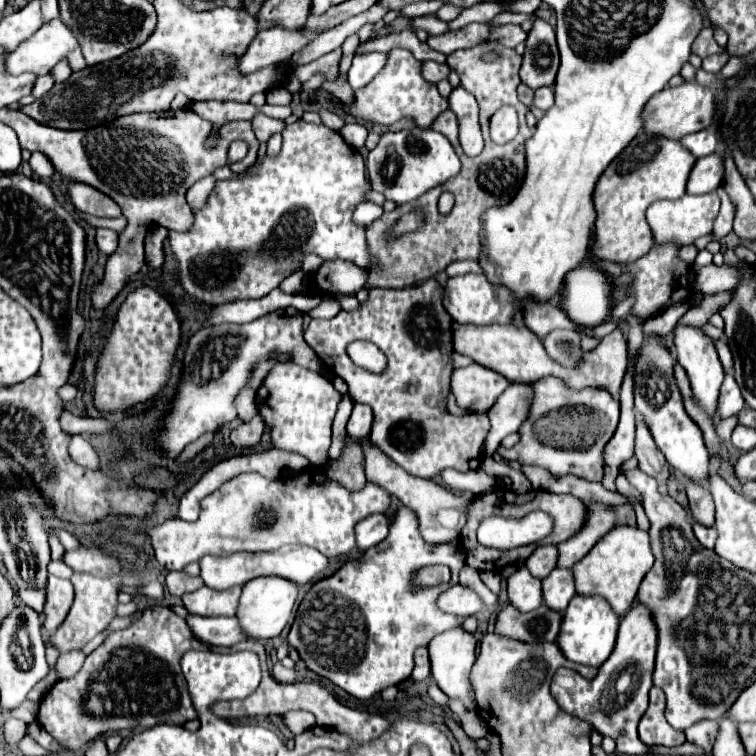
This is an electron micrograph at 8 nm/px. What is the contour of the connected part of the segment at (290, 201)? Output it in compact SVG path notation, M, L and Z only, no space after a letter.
M298 120L294 124L288 124L284 130L282 130L282 150L276 158L264 158L260 168L246 176L246 178L240 178L240 180L224 180L224 182L218 182L216 190L210 194L208 198L208 204L202 208L202 210L194 210L194 226L188 230L188 232L170 232L170 246L178 258L178 272L180 272L180 284L186 288L186 292L202 302L208 302L208 304L228 304L228 302L236 302L236 300L246 300L246 298L262 298L266 296L268 292L272 292L274 288L280 286L280 282L290 276L292 272L300 270L302 268L302 260L308 252L314 252L318 254L320 258L324 260L348 260L348 262L354 262L356 266L360 268L368 268L368 252L366 252L366 238L364 238L364 228L354 224L352 222L352 214L356 210L358 204L366 202L366 192L370 190L370 180L366 182L366 166L364 166L364 158L362 154L352 148L350 144L344 142L344 138L322 126L322 124L308 124L304 120Z

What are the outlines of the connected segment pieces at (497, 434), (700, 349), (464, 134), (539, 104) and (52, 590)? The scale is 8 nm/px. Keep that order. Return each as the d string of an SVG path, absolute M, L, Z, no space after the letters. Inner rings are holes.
M510 384L506 392L496 400L496 404L488 412L492 428L484 442L486 456L494 454L504 436L518 432L522 422L528 418L532 398L534 398L532 384Z
M676 324L672 334L674 334L676 358L678 358L680 366L688 372L688 378L690 378L690 384L692 384L696 398L700 400L702 408L712 416L712 420L718 422L720 418L718 418L718 412L716 412L716 400L718 400L718 390L720 390L720 384L722 384L722 378L724 378L724 370L722 370L722 364L718 360L716 348L714 348L714 340L710 336L706 336L702 332L702 328L686 326L686 324Z
M458 86L456 90L452 90L448 104L450 104L450 110L458 118L458 138L460 138L462 150L468 156L478 156L482 152L484 142L482 142L482 132L478 124L476 98L470 92L466 92L462 86Z
M540 88L540 90L536 90L532 104L536 108L540 108L540 110L548 110L554 104L554 92L552 92L552 88Z
M48 576L46 586L46 604L44 604L44 632L52 634L66 618L72 600L74 600L74 588L70 580L62 580L56 576Z

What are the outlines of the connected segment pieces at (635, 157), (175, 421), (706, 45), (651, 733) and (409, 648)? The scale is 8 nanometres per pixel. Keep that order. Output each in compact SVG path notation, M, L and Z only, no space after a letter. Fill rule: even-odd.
M638 132L596 182L596 194L592 198L596 208L592 258L632 264L632 260L644 256L654 246L652 230L646 222L646 208L656 200L678 200L684 196L694 162L696 158L680 142Z
M270 312L266 316L260 316L248 324L216 324L216 326L206 326L198 330L186 348L184 356L184 374L180 382L180 396L174 400L174 410L172 414L162 422L162 432L158 436L158 444L162 452L170 458L176 458L190 442L200 438L202 434L222 428L236 420L236 408L234 408L234 398L238 396L240 390L248 388L248 384L256 384L256 388L264 382L264 376L274 368L278 360L272 360L270 354L280 352L290 356L290 362L304 366L314 372L322 372L320 358L312 352L312 348L304 342L302 338L302 312Z
M704 26L702 30L700 30L700 36L696 36L696 40L694 40L694 44L692 44L692 52L696 52L700 58L706 58L706 56L710 56L710 54L718 54L718 52L722 52L724 48L720 48L718 44L716 44L716 40L710 36L710 28L708 26Z
M660 688L650 690L650 706L644 712L638 724L638 736L644 744L662 744L662 746L680 746L686 742L684 732L674 730L664 718L666 698Z
M398 508L394 518L390 520L388 538L384 538L378 546L366 550L358 560L346 562L332 576L318 580L306 592L304 600L300 602L294 624L290 628L288 642L298 650L300 658L312 672L328 678L330 682L334 682L336 686L340 686L356 698L370 698L388 686L398 686L412 674L414 650L426 646L436 634L460 624L456 616L450 616L436 608L436 598L450 586L458 584L458 572L464 564L466 560L460 540L430 546L418 532L416 512L412 512L410 508ZM428 564L446 564L452 572L450 582L428 588L416 586L416 570Z

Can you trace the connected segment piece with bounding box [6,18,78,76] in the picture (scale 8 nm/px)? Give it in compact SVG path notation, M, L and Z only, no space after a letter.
M58 18L42 26L36 34L24 40L24 44L18 44L18 48L6 56L6 68L14 76L22 72L44 76L76 46L78 42L72 30Z

